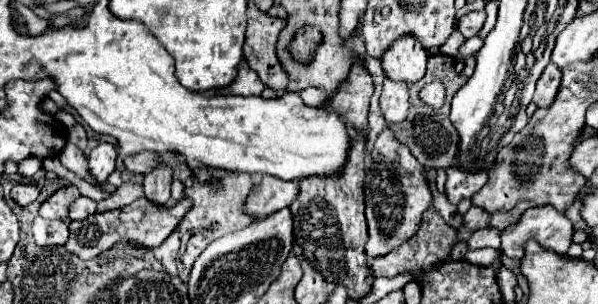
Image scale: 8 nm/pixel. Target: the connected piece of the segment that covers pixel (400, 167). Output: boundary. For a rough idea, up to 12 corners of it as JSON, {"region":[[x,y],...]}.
{"region":[[378,136],[364,180],[366,254],[396,250],[432,202],[424,166]]}

